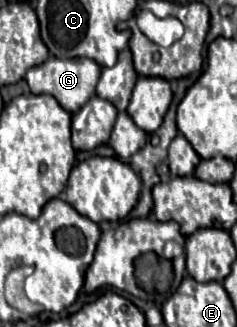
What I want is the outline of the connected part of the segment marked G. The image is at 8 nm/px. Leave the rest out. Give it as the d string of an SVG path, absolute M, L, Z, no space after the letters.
M50 56L40 66L34 66L26 72L26 82L32 94L52 94L66 112L76 112L88 98L96 92L96 82L100 78L100 66L90 58L56 58Z

